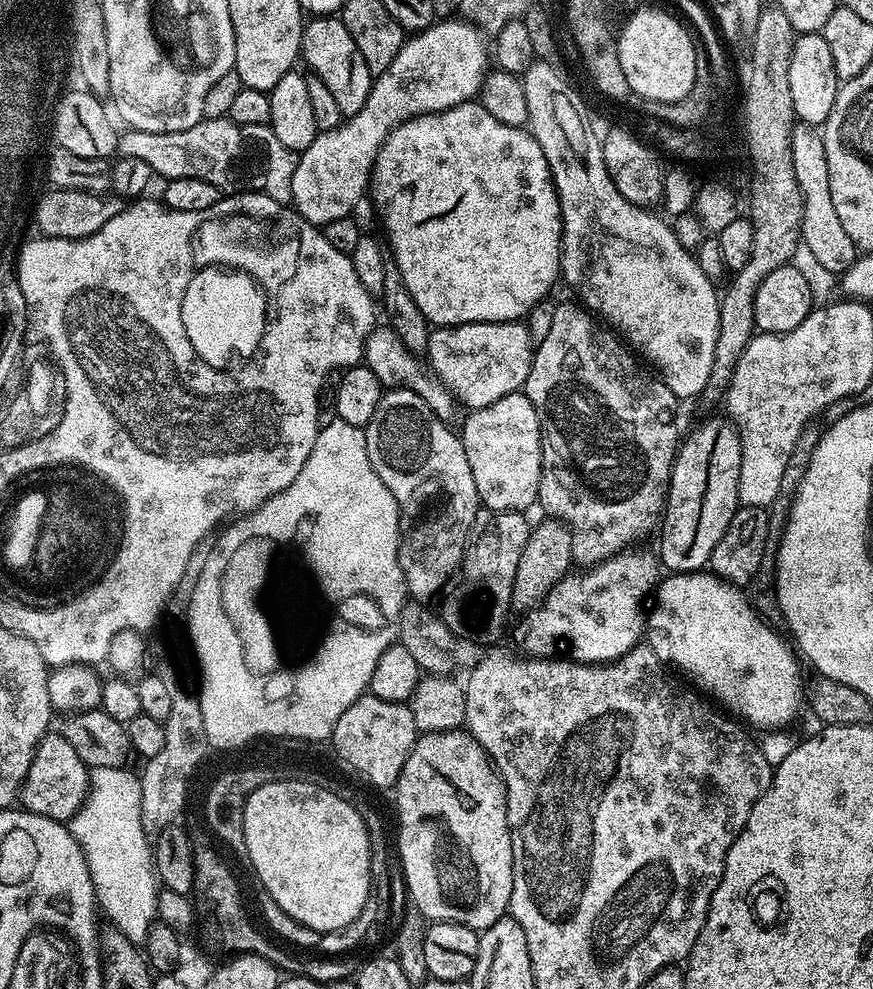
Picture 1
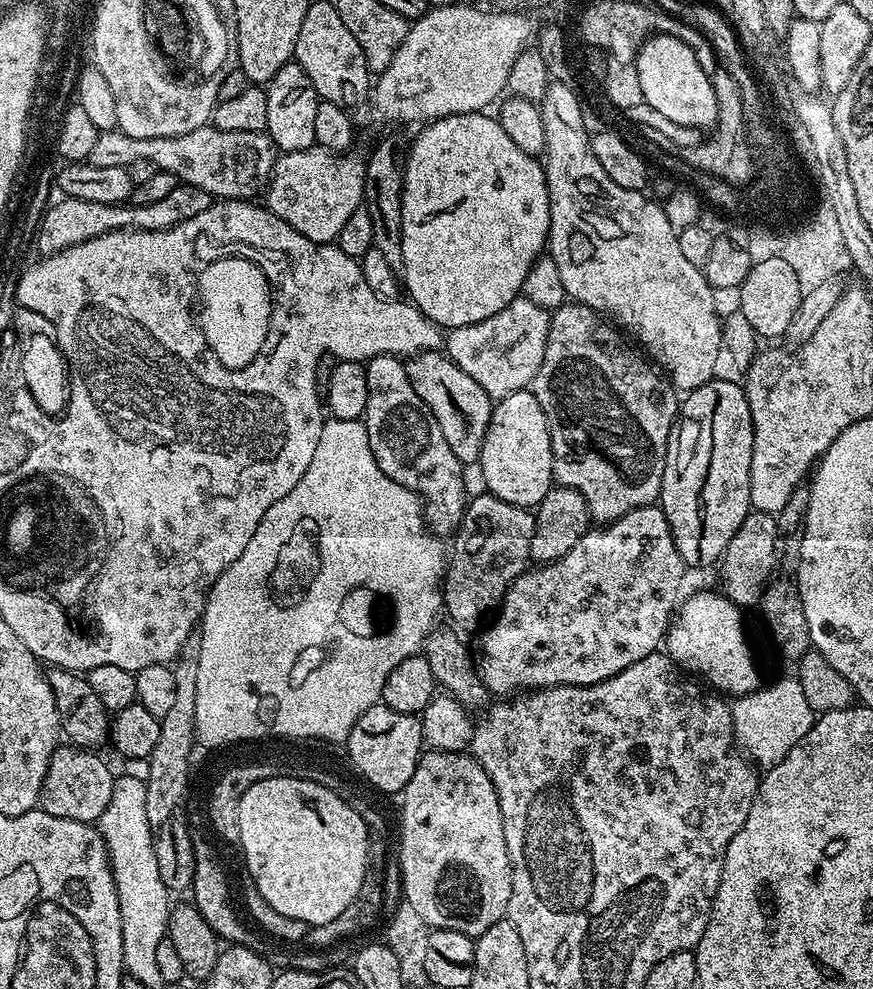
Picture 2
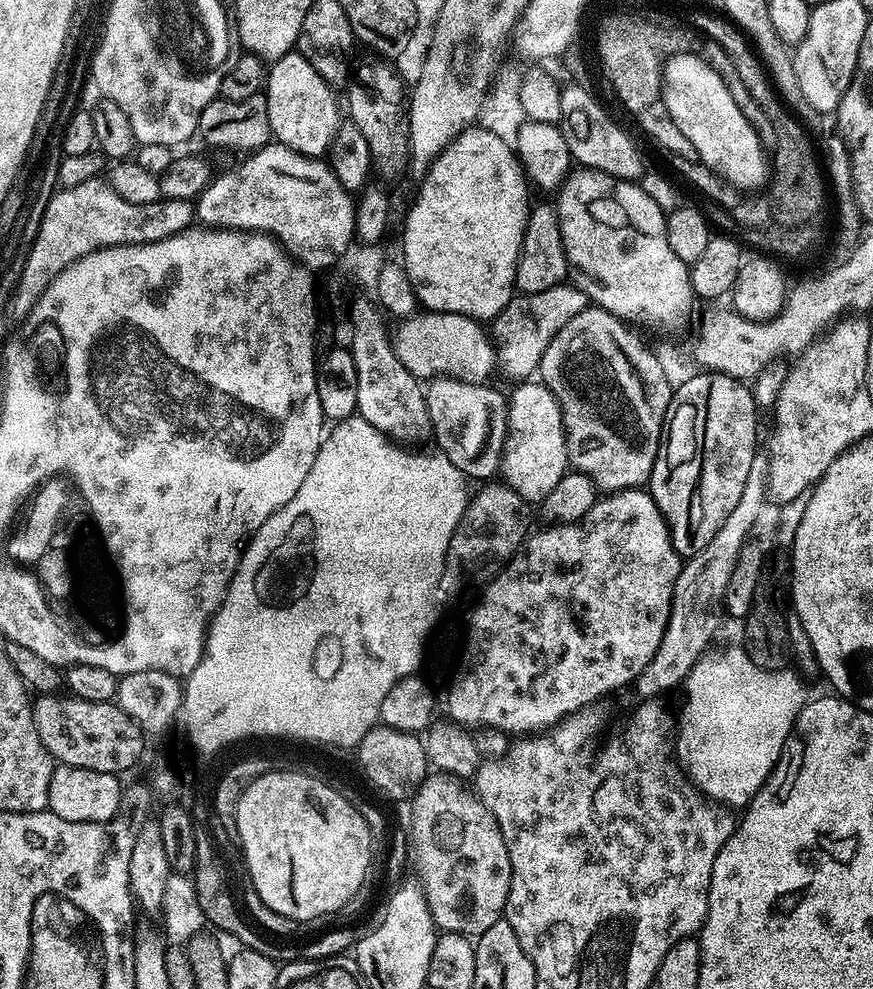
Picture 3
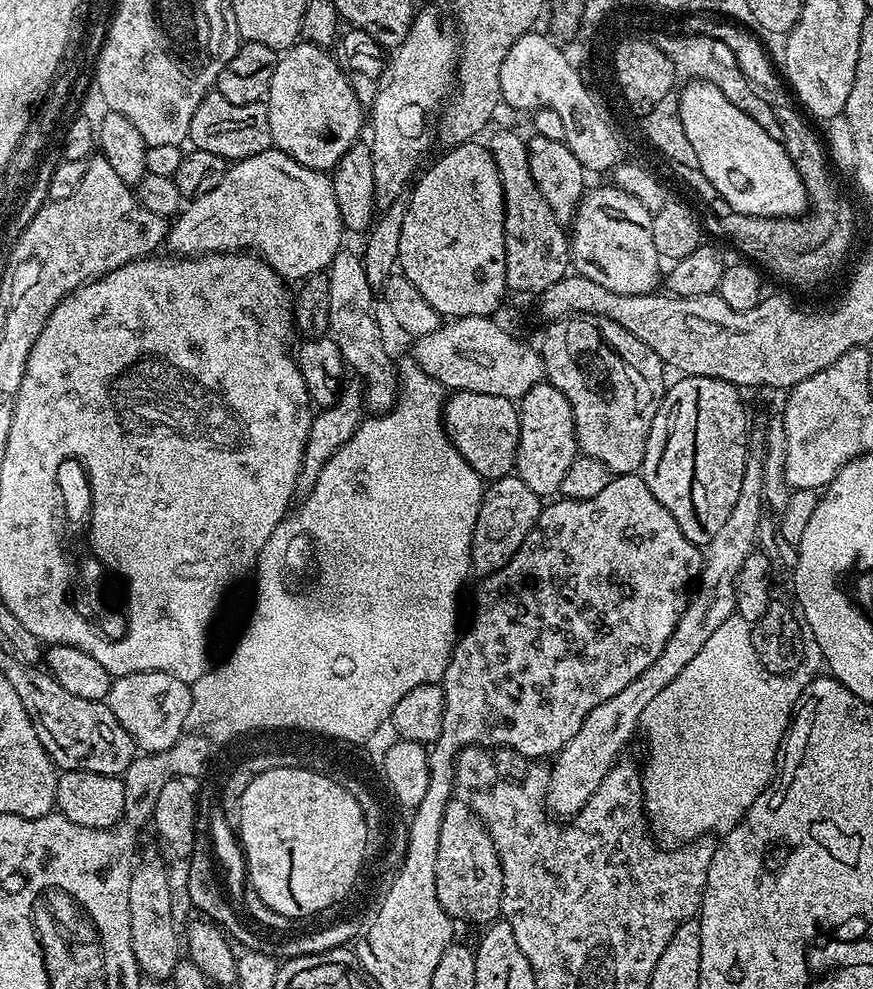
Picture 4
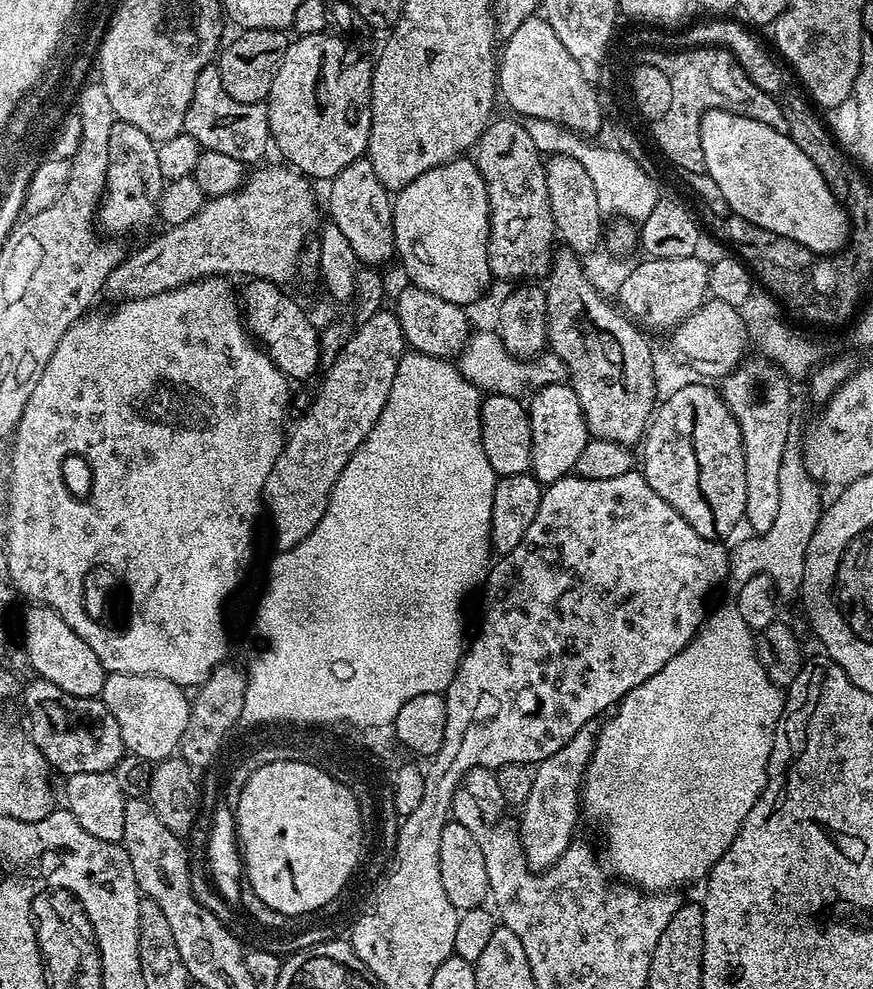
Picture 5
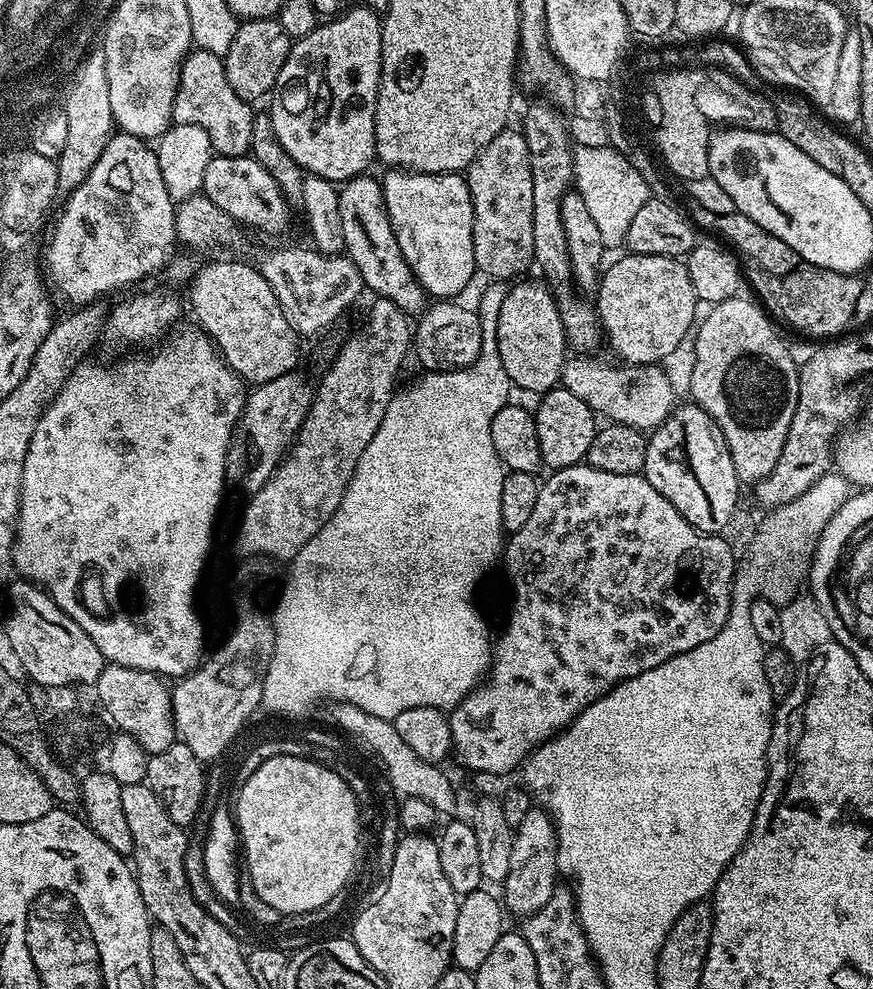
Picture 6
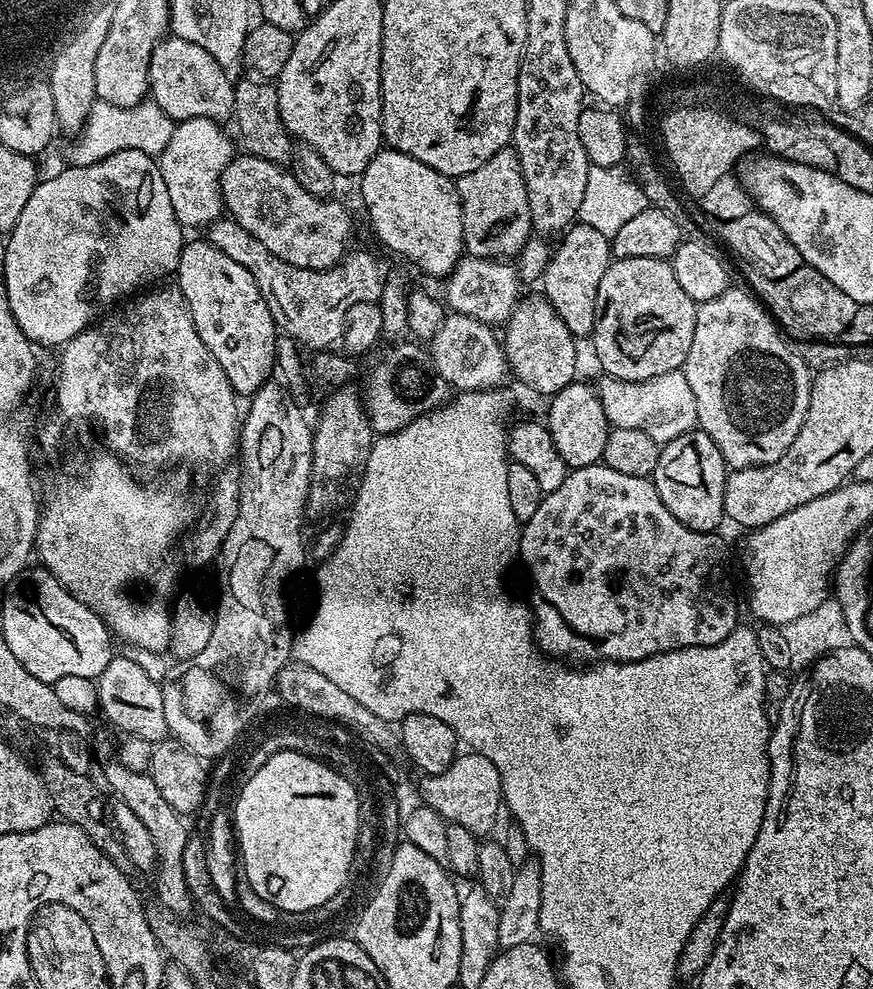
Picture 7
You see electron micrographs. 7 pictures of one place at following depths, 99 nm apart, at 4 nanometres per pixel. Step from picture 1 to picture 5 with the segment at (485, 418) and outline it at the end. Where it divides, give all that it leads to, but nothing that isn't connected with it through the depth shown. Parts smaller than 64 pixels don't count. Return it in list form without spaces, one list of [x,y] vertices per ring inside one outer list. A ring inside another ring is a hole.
[[[565,382],[537,388],[530,397],[532,401],[527,401],[526,404],[532,435],[530,472],[541,485],[547,486],[569,475],[575,469],[578,454],[582,454],[590,437],[586,418],[582,414],[582,406],[578,402],[578,394],[574,394],[571,384]]]

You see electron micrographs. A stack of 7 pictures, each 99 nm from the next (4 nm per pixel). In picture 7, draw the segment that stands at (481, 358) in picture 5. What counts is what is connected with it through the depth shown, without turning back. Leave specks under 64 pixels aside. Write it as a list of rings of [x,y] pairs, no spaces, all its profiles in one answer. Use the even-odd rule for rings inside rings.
[[[681,369],[642,382],[626,382],[609,376],[602,378],[596,390],[611,427],[642,430],[650,434],[656,444],[663,446],[698,426],[696,399]]]

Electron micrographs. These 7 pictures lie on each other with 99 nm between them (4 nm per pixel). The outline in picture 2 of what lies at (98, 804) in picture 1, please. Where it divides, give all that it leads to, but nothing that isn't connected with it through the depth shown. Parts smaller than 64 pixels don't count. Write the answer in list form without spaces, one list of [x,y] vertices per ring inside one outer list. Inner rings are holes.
[[[117,775],[112,782],[110,802],[100,815],[98,831],[108,848],[108,861],[112,867],[114,886],[118,890],[118,902],[122,910],[122,946],[124,947],[125,969],[131,964],[140,964],[146,958],[148,950],[158,950],[158,942],[166,939],[168,934],[168,913],[170,911],[170,893],[162,882],[162,874],[158,874],[157,861],[152,858],[146,847],[146,830],[150,830],[146,822],[146,783],[136,776]]]

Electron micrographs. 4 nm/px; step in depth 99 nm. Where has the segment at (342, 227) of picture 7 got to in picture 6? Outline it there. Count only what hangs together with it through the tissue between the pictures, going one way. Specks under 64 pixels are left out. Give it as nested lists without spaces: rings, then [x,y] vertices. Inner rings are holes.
[[[248,154],[243,156],[213,155],[206,166],[202,192],[224,213],[230,214],[237,223],[254,226],[268,234],[280,234],[286,231],[294,215],[291,204],[282,194],[274,178],[267,173],[261,163]]]

